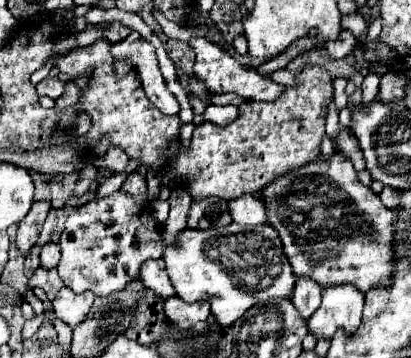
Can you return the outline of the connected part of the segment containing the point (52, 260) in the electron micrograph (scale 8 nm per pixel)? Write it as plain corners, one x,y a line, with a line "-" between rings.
45,244
41,248
41,266
45,270
51,270
59,264
59,246
57,244

